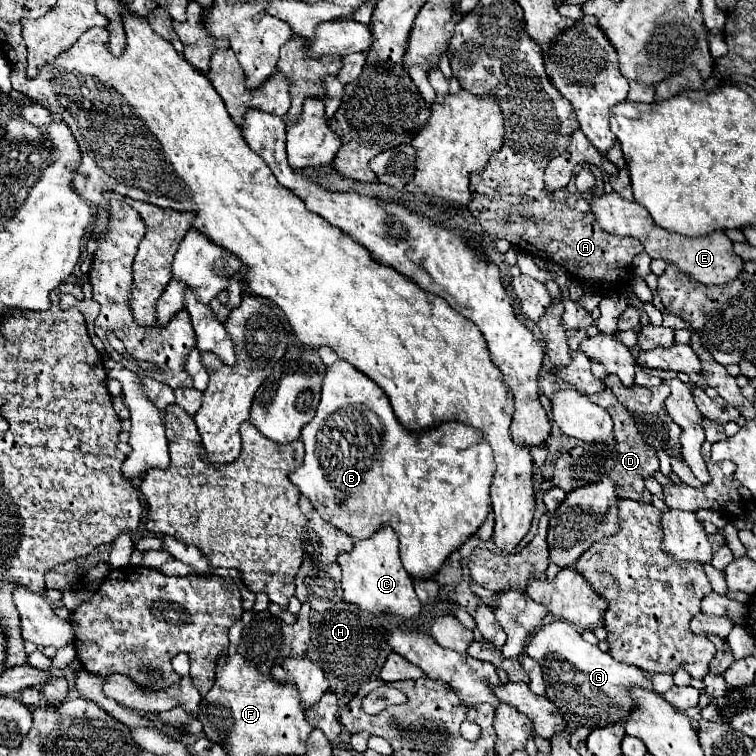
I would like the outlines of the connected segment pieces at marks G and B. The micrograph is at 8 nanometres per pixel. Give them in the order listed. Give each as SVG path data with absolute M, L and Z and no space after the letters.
M552 620L544 624L538 632L532 634L524 654L546 668L546 698L550 698L560 714L576 726L600 728L608 726L610 722L626 722L628 712L632 710L632 702L626 692L628 686L652 688L638 666L618 662L598 646L588 644L572 622Z
M336 360L326 376L324 376L324 382L322 382L322 398L320 398L320 404L318 404L318 410L316 410L316 416L312 418L312 422L308 422L304 428L302 428L302 442L306 446L306 454L304 454L304 464L300 468L296 468L294 472L290 472L290 480L300 488L300 492L304 496L308 496L314 504L314 508L322 514L322 518L326 522L330 522L332 526L344 530L346 534L350 534L354 540L362 540L362 538L368 538L376 528L380 528L382 524L388 524L392 526L392 530L396 532L398 540L400 540L400 558L402 558L402 564L404 568L412 574L412 578L430 578L434 572L438 572L438 568L442 566L442 562L448 558L448 554L456 548L460 548L464 544L464 540L468 536L472 536L480 524L484 522L488 510L490 510L490 482L492 482L492 474L496 470L494 466L494 460L492 460L492 450L490 450L490 444L486 442L486 436L482 434L482 430L474 428L474 426L468 426L464 422L458 422L458 420L448 420L448 422L442 422L438 426L432 426L430 430L420 430L420 432L410 432L406 430L398 418L394 416L394 410L390 406L390 400L388 396L384 394L384 390L374 382L370 380L366 374L362 374L360 370L356 370L354 366L350 366L346 360Z

